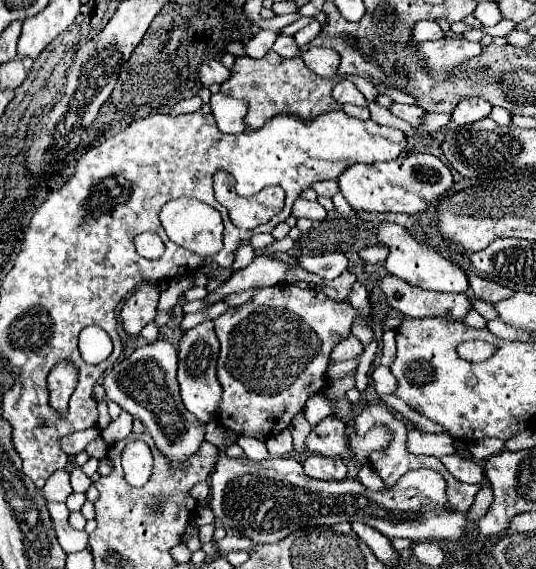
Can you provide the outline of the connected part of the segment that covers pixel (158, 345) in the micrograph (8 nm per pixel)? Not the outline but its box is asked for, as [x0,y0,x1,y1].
[103,339,205,469]

